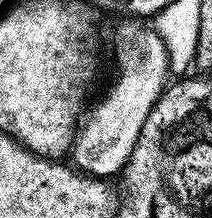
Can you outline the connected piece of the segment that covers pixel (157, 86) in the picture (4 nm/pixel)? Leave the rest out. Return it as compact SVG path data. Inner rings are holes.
M128 20L128 23L121 28L116 38L116 83L97 100L92 106L92 111L83 115L76 131L76 137L73 141L70 151L71 161L74 163L77 171L83 172L89 176L111 179L119 175L124 165L130 160L131 153L138 141L139 133L142 131L142 124L154 108L155 102L163 93L166 83L170 78L168 68L168 53L166 44L162 44L160 37L156 35L155 29L146 27L136 20Z

